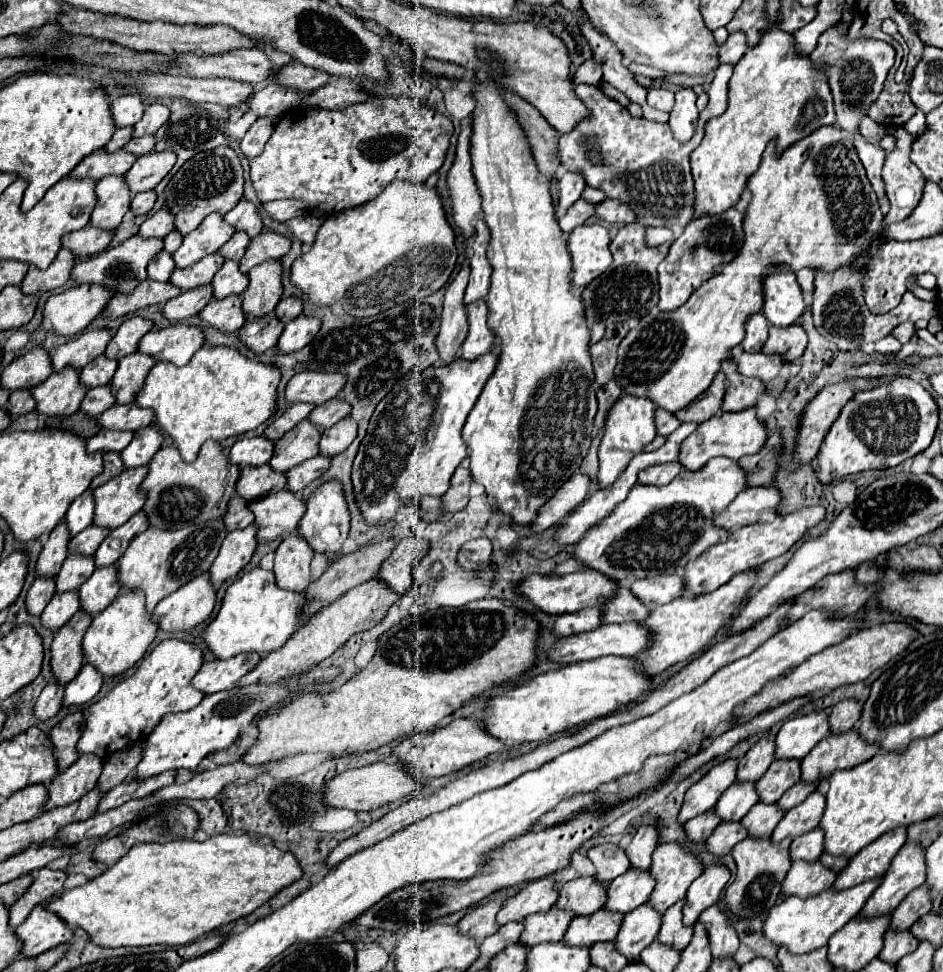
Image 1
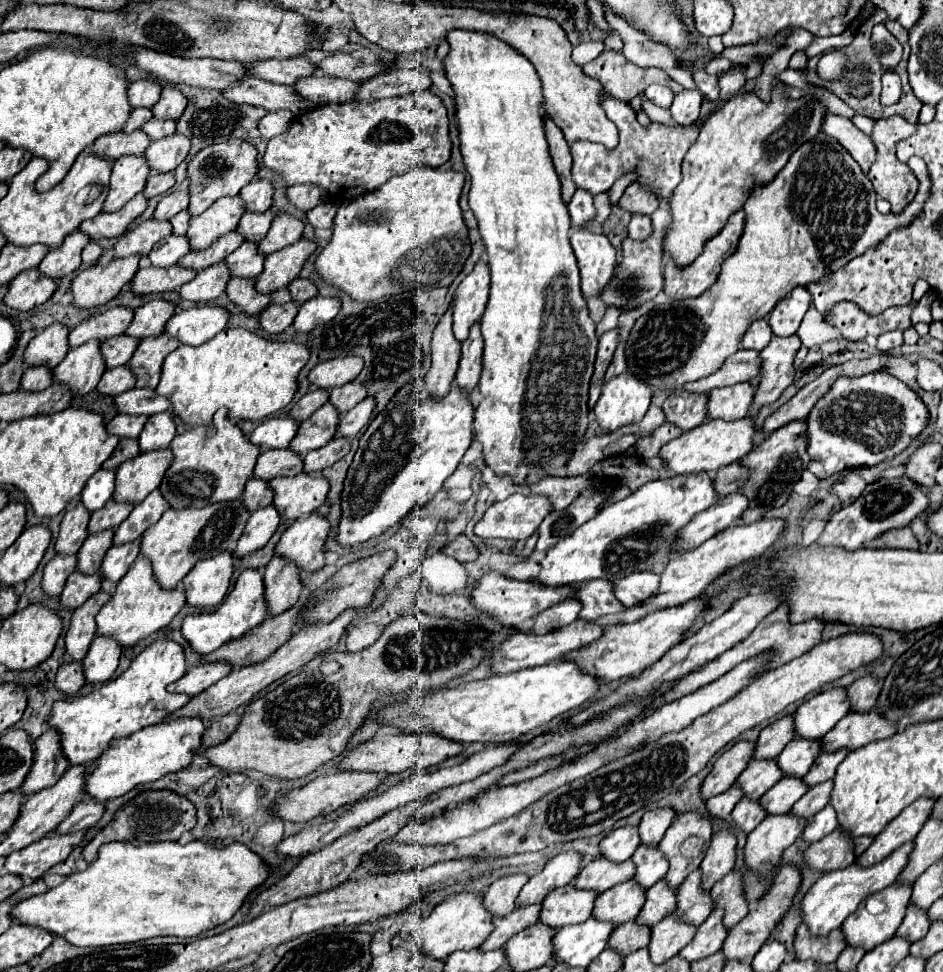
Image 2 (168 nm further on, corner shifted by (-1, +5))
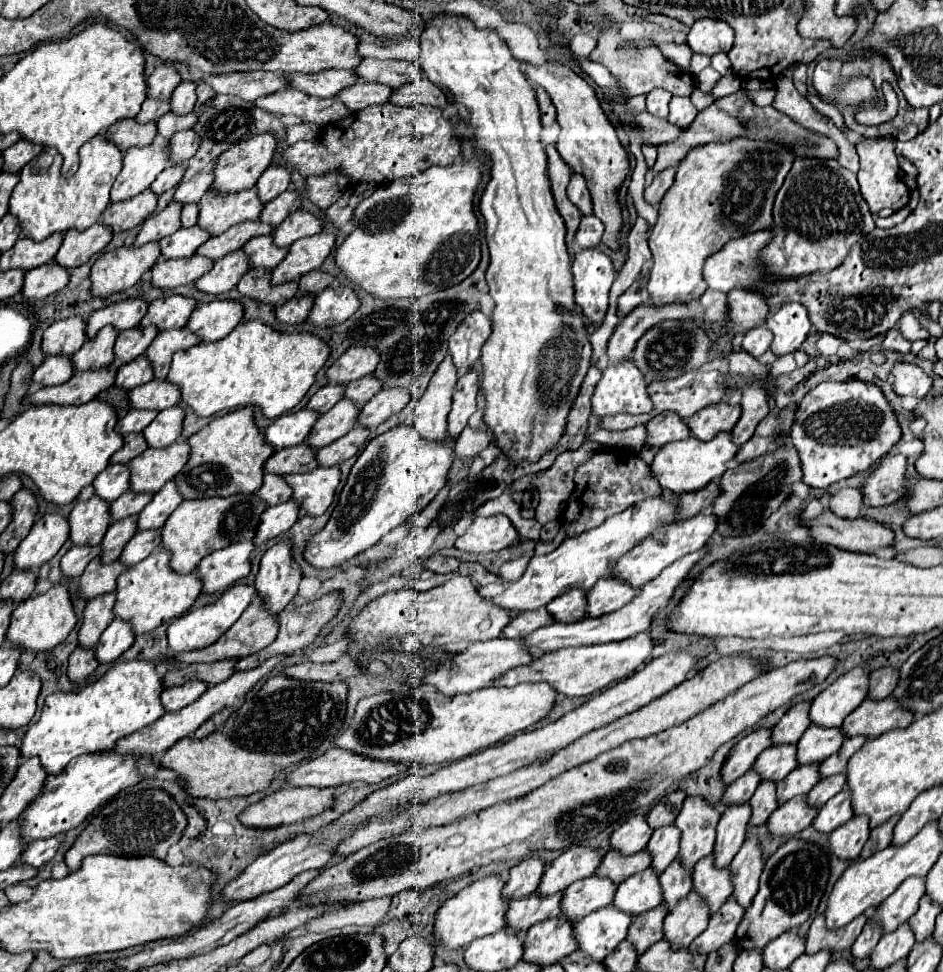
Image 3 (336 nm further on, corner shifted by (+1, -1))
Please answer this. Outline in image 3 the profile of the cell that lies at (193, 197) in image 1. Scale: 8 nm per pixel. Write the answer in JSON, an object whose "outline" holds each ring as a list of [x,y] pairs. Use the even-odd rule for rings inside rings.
{"outline":[[[260,134],[248,138],[222,152],[214,162],[214,182],[212,188],[216,194],[236,194],[242,190],[250,190],[260,174],[270,166],[274,156],[276,138],[268,134]]]}

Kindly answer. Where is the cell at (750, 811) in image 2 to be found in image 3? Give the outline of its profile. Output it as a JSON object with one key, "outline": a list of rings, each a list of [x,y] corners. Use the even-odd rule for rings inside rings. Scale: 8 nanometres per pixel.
{"outline":[[[762,782],[754,796],[748,800],[750,808],[752,808],[752,816],[750,816],[750,826],[762,826],[768,816],[778,808],[778,802],[776,802],[776,784],[772,782]]]}

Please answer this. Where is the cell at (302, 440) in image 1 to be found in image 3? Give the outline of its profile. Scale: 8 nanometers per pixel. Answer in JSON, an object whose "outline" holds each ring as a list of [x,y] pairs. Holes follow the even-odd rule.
{"outline":[[[342,398],[334,408],[330,408],[326,414],[318,416],[316,424],[312,426],[306,444],[314,450],[328,446],[330,442],[342,438],[344,434],[348,434],[354,424],[356,424],[356,416],[358,416],[358,406],[346,398]]]}

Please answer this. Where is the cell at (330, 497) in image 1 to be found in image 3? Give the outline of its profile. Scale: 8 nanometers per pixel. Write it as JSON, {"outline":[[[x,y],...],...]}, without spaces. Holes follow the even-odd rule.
{"outline":[[[278,542],[274,544],[272,548],[268,548],[260,560],[260,572],[256,576],[256,590],[258,594],[264,598],[266,602],[266,608],[272,612],[272,614],[278,614],[284,610],[284,606],[296,596],[298,592],[298,586],[302,582],[302,570],[300,570],[300,564],[294,560],[292,556],[292,542]]]}

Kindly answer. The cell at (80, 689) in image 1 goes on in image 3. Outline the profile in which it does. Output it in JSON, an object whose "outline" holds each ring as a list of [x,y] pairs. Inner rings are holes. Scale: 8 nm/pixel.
{"outline":[[[112,620],[94,648],[96,660],[100,664],[112,664],[118,656],[122,656],[132,646],[132,642],[134,642],[134,634],[130,630],[130,624],[122,620]]]}

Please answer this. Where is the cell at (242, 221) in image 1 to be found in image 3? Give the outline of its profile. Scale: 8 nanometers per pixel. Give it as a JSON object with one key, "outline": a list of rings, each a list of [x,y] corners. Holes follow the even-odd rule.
{"outline":[[[268,168],[256,182],[258,198],[262,204],[268,204],[278,194],[286,192],[290,186],[290,172],[286,168]]]}

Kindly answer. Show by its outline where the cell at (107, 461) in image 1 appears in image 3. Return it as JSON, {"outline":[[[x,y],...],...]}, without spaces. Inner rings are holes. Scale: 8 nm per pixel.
{"outline":[[[128,434],[124,436],[124,446],[110,458],[110,464],[128,464],[132,458],[142,454],[148,448],[142,434]]]}

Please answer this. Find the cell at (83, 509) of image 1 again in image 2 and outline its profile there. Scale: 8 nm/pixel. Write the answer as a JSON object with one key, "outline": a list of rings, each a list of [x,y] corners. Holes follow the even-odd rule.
{"outline":[[[100,468],[84,486],[82,490],[82,502],[84,506],[94,512],[102,508],[114,494],[114,480],[116,480],[116,470],[104,470]]]}

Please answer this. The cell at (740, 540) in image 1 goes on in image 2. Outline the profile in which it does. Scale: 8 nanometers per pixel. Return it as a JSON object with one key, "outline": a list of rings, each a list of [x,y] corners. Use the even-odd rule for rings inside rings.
{"outline":[[[778,518],[772,520],[758,520],[754,524],[732,524],[732,528],[712,536],[710,540],[706,540],[706,544],[702,544],[696,550],[688,550],[678,554],[674,560],[668,562],[668,566],[664,568],[662,576],[660,576],[660,588],[656,590],[656,594],[652,594],[648,600],[644,600],[644,604],[636,606],[636,608],[628,608],[626,614],[620,616],[604,616],[600,620],[596,620],[594,624],[598,626],[610,626],[610,624],[632,624],[644,616],[648,616],[648,612],[654,612],[656,608],[670,608],[670,606],[680,606],[692,598],[696,598],[712,580],[716,580],[720,574],[724,574],[728,568],[734,568],[738,564],[744,562],[752,562],[756,558],[760,558],[764,554],[766,548],[770,548],[776,538],[780,536],[784,528],[784,522]]]}

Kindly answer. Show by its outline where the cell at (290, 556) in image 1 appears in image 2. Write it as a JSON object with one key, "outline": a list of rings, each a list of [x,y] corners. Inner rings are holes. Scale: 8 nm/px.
{"outline":[[[274,556],[266,566],[264,588],[268,596],[268,616],[278,616],[288,608],[294,608],[302,590],[300,570],[288,560]]]}

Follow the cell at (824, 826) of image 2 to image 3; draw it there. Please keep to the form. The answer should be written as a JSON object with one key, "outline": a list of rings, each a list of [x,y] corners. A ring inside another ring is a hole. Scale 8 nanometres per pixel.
{"outline":[[[842,790],[840,794],[836,794],[834,798],[830,798],[818,812],[812,828],[816,832],[822,834],[830,834],[834,832],[838,826],[842,826],[844,822],[848,822],[854,814],[850,814],[850,794],[846,794],[846,790]]]}

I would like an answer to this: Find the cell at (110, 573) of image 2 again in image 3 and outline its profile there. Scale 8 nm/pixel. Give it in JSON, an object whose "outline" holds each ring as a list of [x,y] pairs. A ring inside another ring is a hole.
{"outline":[[[146,530],[146,532],[136,532],[128,544],[124,546],[118,562],[126,568],[132,568],[136,566],[140,560],[144,560],[146,556],[150,556],[156,546],[160,544],[160,530]]]}

